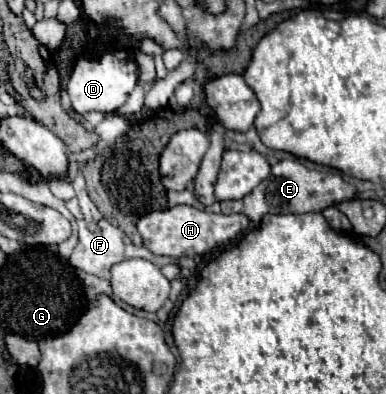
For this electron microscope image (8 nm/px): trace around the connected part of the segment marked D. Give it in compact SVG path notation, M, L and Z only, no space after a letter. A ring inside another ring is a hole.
M123 50L121 52L107 52L99 60L81 58L75 64L69 84L67 84L67 94L71 98L73 110L79 114L85 114L91 110L115 112L117 108L121 108L125 104L125 100L133 92L135 84L137 84L137 62L135 62L133 54L123 52Z

